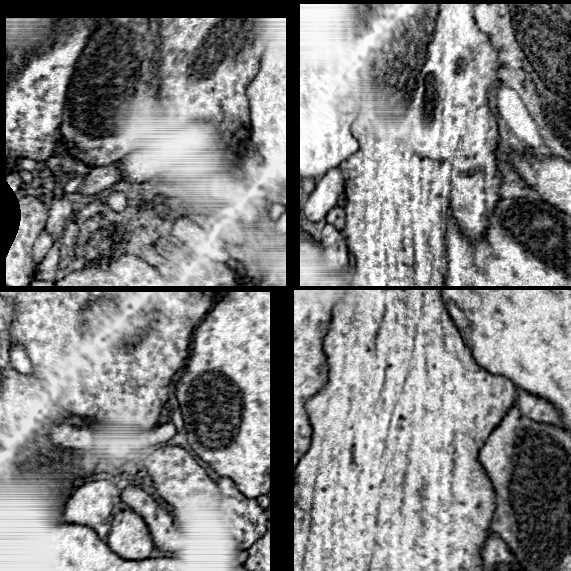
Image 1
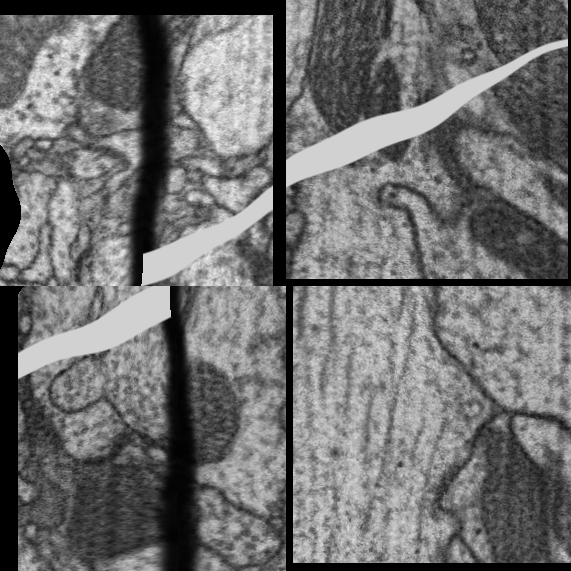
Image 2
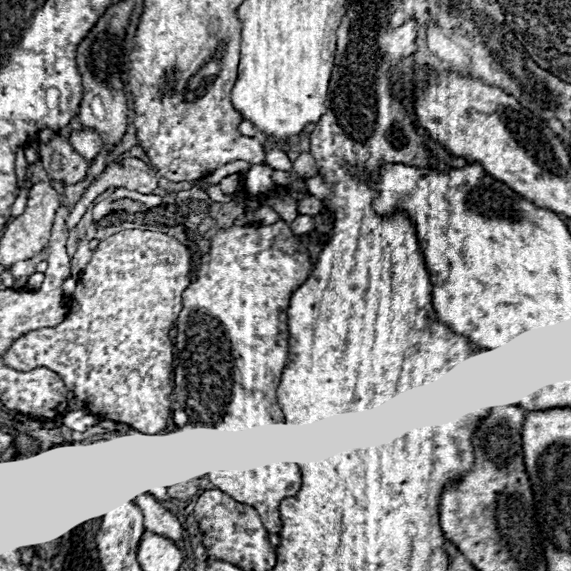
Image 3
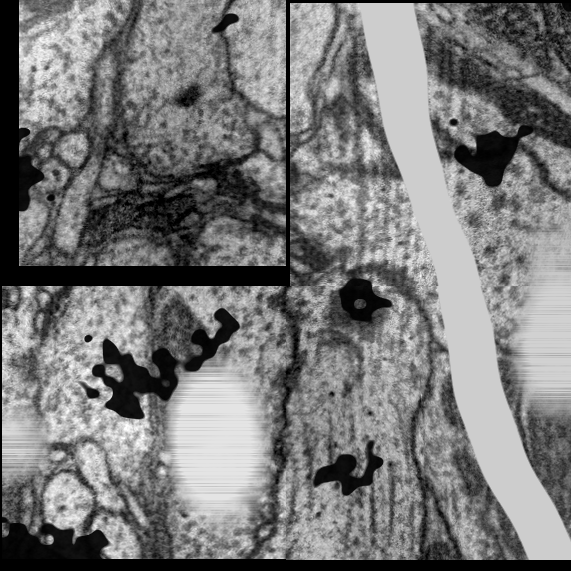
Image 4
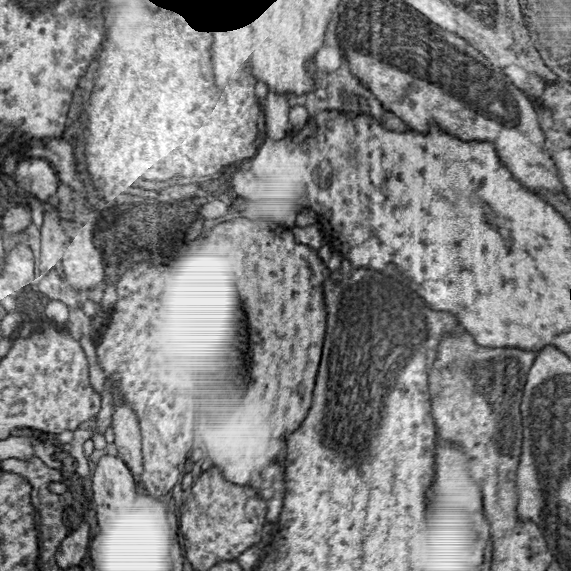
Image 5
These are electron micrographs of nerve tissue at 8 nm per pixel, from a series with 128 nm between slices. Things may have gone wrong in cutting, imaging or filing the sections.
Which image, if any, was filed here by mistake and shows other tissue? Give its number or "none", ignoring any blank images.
none

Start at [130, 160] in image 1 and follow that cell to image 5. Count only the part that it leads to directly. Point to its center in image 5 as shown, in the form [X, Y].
[38, 176]

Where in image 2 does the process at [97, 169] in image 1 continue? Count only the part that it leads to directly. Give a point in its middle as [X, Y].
[90, 163]

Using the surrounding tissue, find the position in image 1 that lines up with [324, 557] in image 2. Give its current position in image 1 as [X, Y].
[334, 540]

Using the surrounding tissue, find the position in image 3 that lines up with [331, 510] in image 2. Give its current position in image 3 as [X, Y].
[331, 541]

